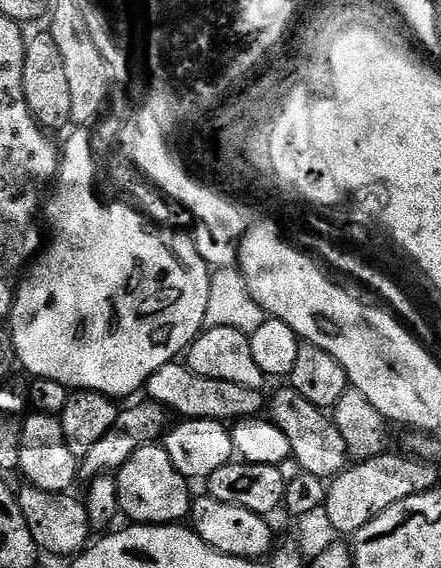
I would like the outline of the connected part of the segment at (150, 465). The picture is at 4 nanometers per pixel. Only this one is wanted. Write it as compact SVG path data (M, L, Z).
M161 443L146 444L136 454L124 462L124 466L116 473L118 481L118 494L120 496L120 512L123 517L127 516L127 521L134 524L177 524L185 521L190 514L192 495L190 496L191 485L172 466L172 458L168 458L165 447Z

